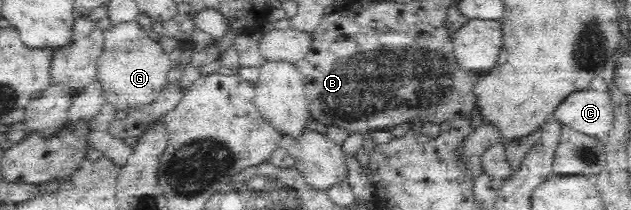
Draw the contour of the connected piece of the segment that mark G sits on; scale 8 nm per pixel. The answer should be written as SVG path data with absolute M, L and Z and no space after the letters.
M130 21L111 25L103 32L103 48L100 57L97 59L95 81L101 85L102 97L105 103L109 103L118 114L123 115L130 109L142 109L156 101L167 85L167 75L170 73L171 61L168 55L162 50L159 43L152 41L138 23Z

